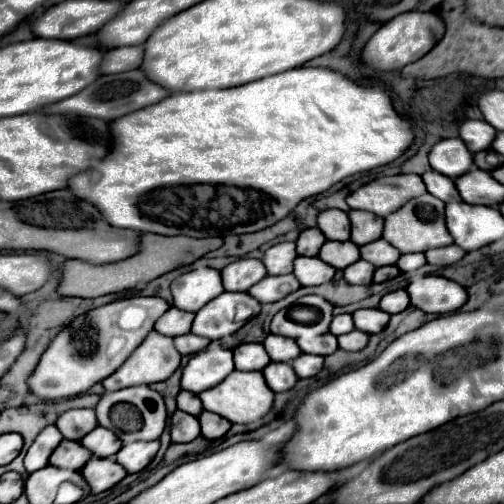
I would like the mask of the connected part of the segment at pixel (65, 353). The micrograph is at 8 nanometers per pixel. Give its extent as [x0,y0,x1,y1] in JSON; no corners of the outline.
[29,297,171,399]

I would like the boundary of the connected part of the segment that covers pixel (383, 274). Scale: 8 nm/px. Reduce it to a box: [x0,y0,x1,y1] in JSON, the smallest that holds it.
[373,265,401,283]

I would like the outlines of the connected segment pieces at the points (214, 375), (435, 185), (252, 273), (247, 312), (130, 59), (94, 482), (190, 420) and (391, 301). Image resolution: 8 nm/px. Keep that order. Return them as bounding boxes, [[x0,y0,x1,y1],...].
[[181,347,235,395],[421,171,459,203],[223,259,267,291],[191,293,261,339],[101,45,143,73],[81,457,127,493],[171,411,199,443],[379,289,409,315]]

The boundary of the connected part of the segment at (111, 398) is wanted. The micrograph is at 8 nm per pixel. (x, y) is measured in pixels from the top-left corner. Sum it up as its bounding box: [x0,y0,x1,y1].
[95,385,167,443]

